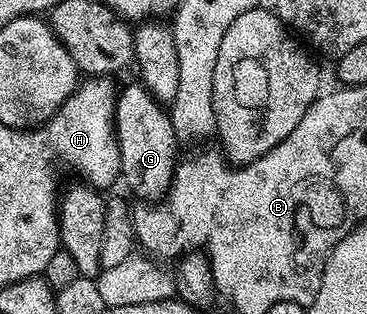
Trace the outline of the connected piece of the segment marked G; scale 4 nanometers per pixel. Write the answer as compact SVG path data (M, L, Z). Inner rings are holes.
M141 83L127 85L118 90L115 98L115 134L121 151L122 180L133 192L147 203L155 203L166 197L175 178L177 156L171 114L160 102L155 100Z

